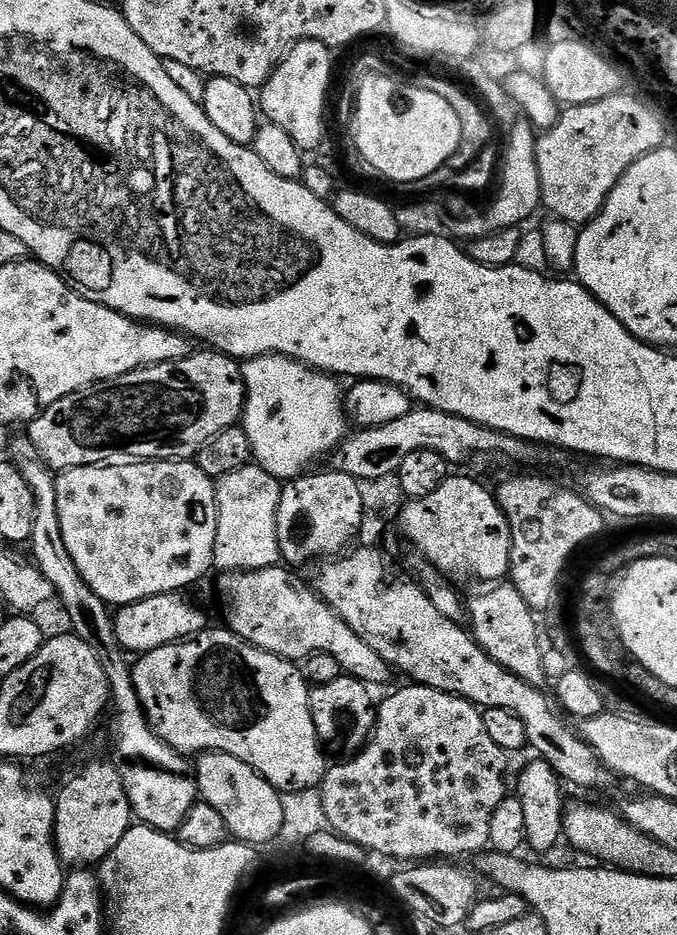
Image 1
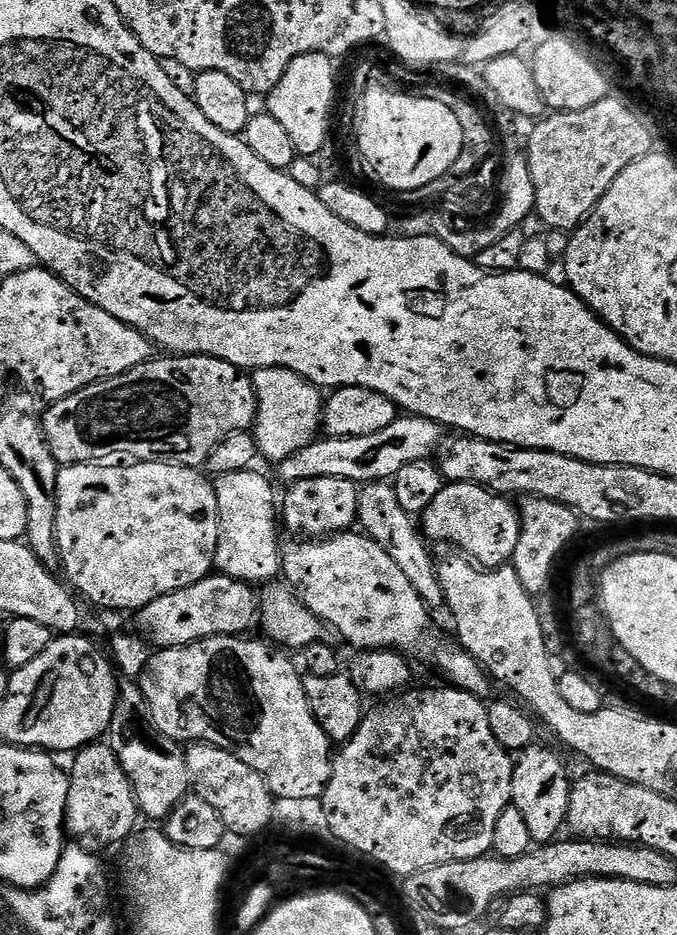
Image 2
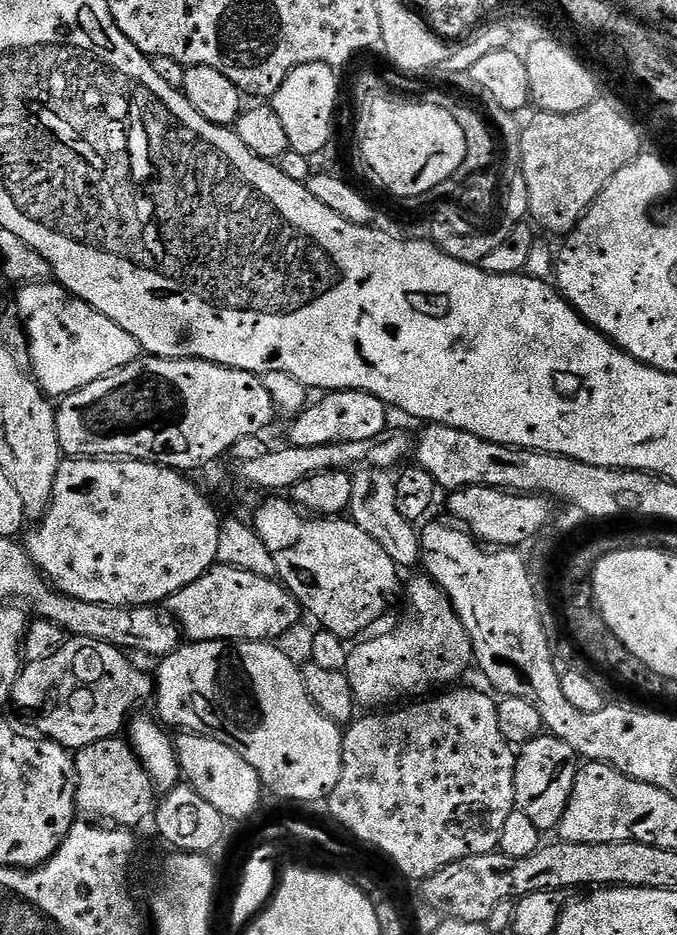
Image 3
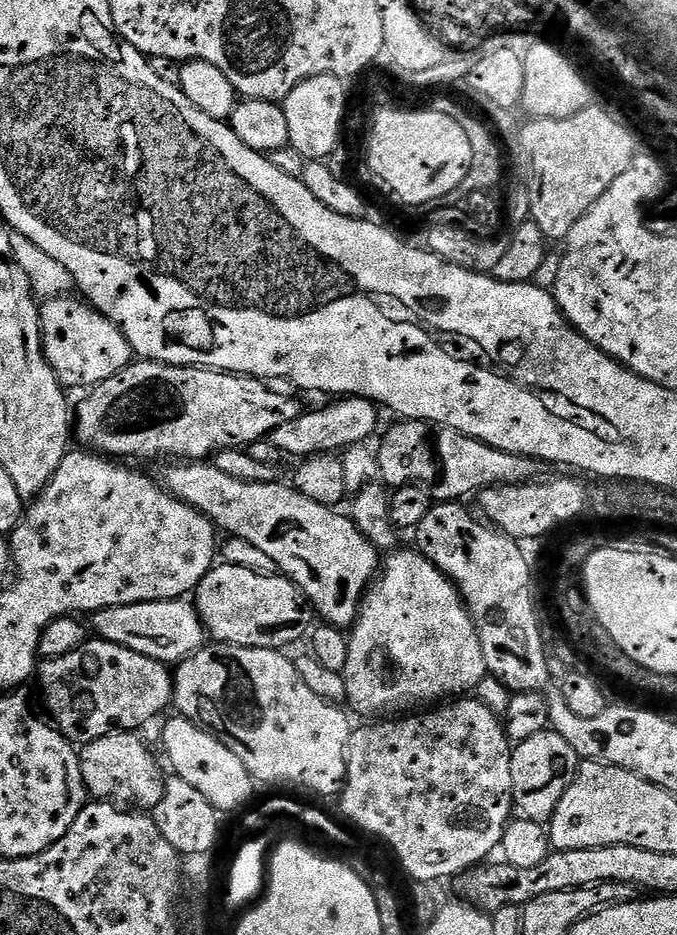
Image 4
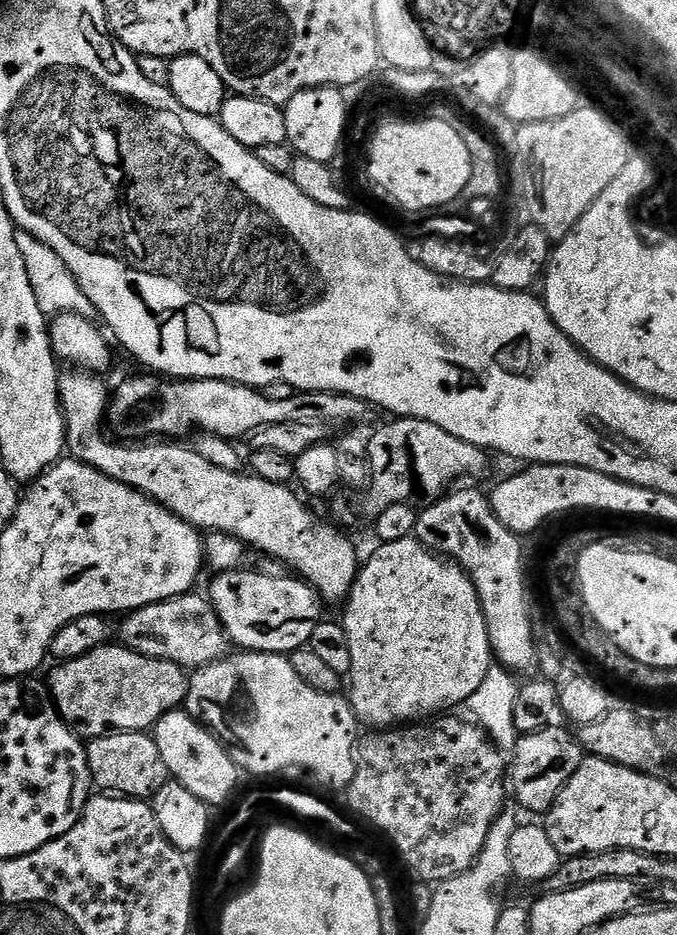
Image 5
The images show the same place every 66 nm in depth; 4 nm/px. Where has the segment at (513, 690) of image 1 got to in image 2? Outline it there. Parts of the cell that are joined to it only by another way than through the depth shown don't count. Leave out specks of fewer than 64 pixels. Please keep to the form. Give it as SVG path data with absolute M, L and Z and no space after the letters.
M349 530L337 532L335 536L327 538L304 538L299 542L301 544L283 545L283 579L290 585L296 597L331 631L333 628L350 647L360 648L365 653L385 650L401 653L413 661L421 660L422 663L437 668L448 679L445 681L451 687L461 688L464 692L481 698L493 695L491 692L494 684L484 667L455 639L447 640L432 629L433 613L424 604L418 591L414 590L413 583L402 574L401 567L371 536Z

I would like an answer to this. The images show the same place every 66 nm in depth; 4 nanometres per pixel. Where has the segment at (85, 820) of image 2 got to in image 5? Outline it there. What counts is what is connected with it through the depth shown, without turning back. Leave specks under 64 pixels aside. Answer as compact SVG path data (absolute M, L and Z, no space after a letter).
M110 732L106 736L89 739L86 744L88 750L88 765L92 771L92 779L97 789L108 794L119 794L129 798L151 798L162 786L167 784L170 773L166 762L162 762L162 754L156 745L155 735L148 732Z

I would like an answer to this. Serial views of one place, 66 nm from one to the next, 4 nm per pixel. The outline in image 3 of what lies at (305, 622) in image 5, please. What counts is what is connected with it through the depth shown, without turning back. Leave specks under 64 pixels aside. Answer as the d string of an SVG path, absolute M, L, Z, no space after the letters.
M219 563L190 586L175 592L166 602L166 612L174 618L181 633L192 642L276 642L302 617L300 604L279 579L259 577L244 569Z

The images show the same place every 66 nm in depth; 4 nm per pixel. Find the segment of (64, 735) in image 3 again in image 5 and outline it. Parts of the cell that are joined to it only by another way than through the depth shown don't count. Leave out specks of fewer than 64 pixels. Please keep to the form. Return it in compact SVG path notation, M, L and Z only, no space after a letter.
M116 642L55 666L50 695L64 723L81 738L110 732L148 732L167 712L179 709L188 699L190 676L180 665L143 656Z

